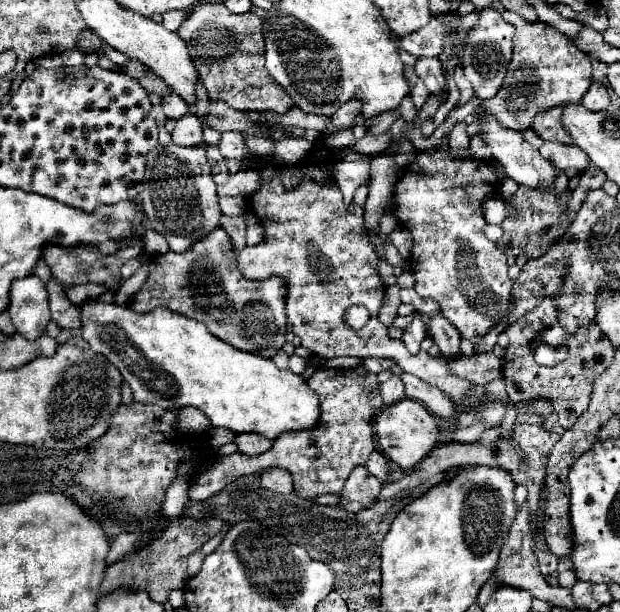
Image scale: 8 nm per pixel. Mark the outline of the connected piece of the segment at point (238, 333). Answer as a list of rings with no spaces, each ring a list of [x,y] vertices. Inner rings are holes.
[[[224,229],[194,243],[184,253],[168,251],[154,255],[150,275],[136,293],[132,309],[148,311],[154,307],[170,307],[190,319],[204,321],[208,331],[232,347],[264,357],[274,357],[286,343],[286,311],[282,305],[282,281],[246,281],[232,255],[232,243]]]

